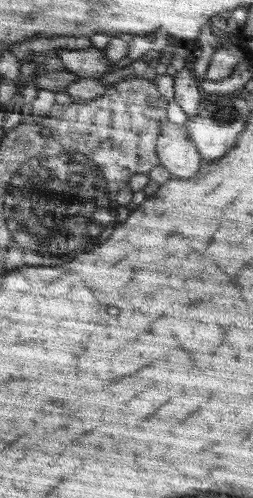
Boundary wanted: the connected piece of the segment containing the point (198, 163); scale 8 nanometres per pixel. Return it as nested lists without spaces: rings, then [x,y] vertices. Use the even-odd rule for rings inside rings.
[[[167,123],[158,136],[155,148],[160,166],[176,178],[194,178],[204,165],[183,125]]]

